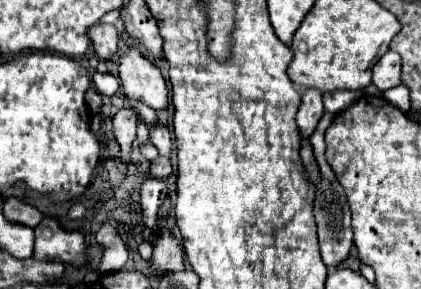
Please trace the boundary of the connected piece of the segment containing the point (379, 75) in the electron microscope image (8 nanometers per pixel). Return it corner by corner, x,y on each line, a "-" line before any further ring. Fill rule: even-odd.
388,50
372,68
372,82
378,90
388,90
398,86
402,80
402,60
400,54

